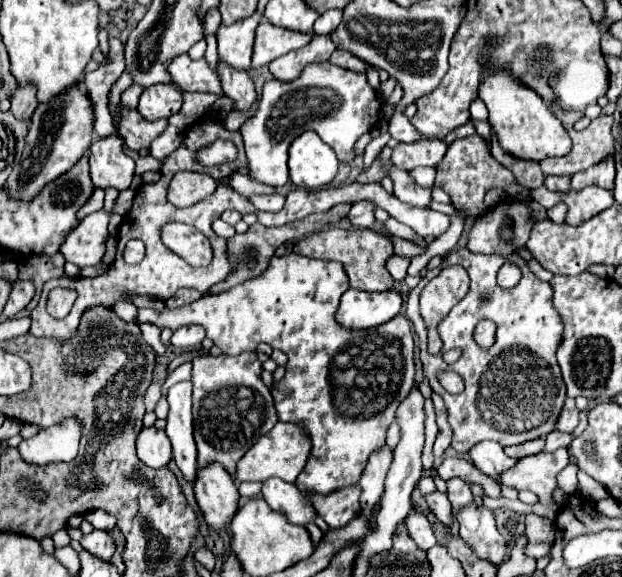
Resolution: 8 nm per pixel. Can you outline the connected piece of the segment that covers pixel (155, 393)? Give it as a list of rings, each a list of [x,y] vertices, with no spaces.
[[[152,382],[145,392],[144,404],[146,411],[154,411],[157,402],[162,396],[162,383]]]

